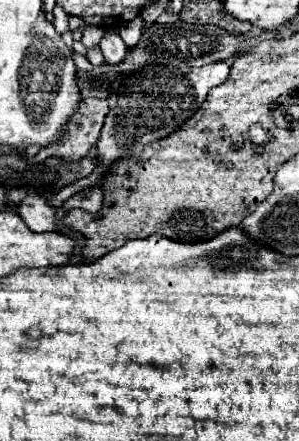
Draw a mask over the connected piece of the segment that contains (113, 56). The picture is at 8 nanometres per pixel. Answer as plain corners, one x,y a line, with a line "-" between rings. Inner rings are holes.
106,31
104,33
99,46
100,49
102,49
102,55
106,57
104,61
106,61
106,63
110,63
110,65
120,63
120,61
124,59
126,51
128,51
128,47
126,47
126,45
124,45
124,41
120,39
120,35
116,35
116,33
112,31
-
108,37
110,37
110,41
108,41

